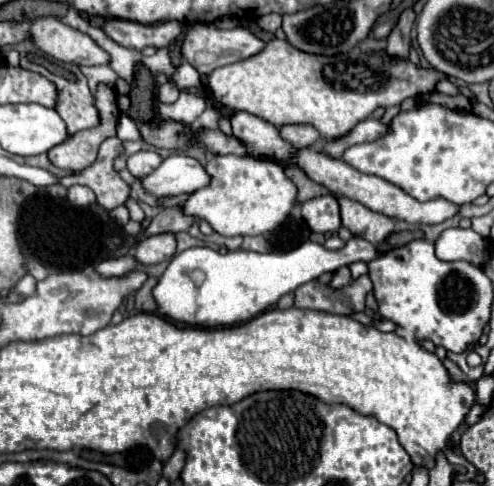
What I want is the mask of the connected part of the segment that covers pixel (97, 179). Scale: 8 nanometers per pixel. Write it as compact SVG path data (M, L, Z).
M107 138L99 148L97 160L89 168L75 172L73 176L59 178L59 184L63 184L65 188L75 184L87 186L95 192L99 206L103 206L105 210L113 210L115 206L123 204L129 196L129 186L119 178L119 174L113 168L113 160L119 152L121 152L121 140Z

